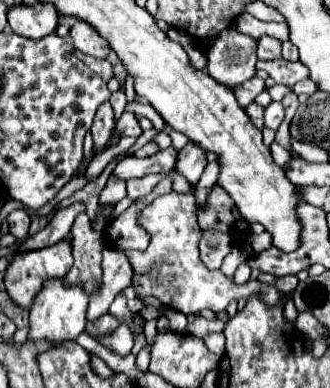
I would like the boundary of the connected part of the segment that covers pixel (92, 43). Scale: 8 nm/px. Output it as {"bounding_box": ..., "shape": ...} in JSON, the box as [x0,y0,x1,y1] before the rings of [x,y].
{"bounding_box":[71,21,111,59],"shape":[[[77,21],[73,27],[71,27],[71,39],[73,39],[73,47],[79,49],[81,53],[87,53],[91,57],[99,57],[99,59],[105,59],[111,51],[109,43],[85,21]]]}

